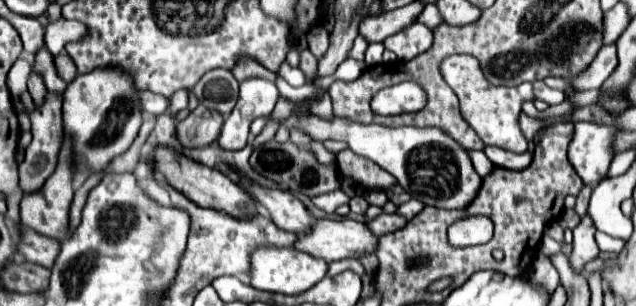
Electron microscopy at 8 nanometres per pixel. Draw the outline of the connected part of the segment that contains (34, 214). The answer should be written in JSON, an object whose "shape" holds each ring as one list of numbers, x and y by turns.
{"shape":[[62,146,58,155,58,164,55,172,46,180,44,186,36,192,24,194,20,202,20,222,24,226,34,228,40,234,46,234,56,240,64,240,68,236,68,208,72,202,72,164,68,160,68,148]]}

